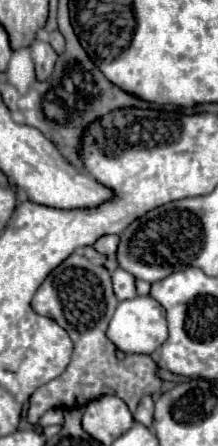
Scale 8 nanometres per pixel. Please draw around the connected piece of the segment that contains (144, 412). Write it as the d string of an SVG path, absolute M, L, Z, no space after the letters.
M144 395L138 403L138 409L134 413L134 419L146 427L152 425L152 415L154 415L154 401L150 395Z

